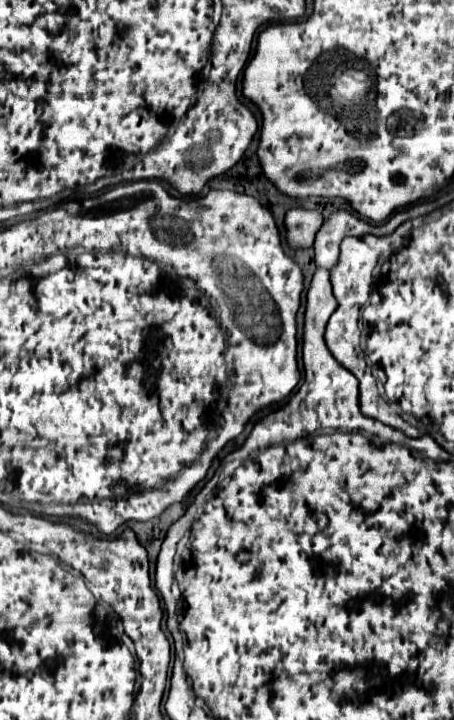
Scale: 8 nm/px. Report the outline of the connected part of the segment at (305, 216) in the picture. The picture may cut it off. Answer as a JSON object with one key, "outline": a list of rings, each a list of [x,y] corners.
{"outline":[[[291,208],[285,216],[287,242],[295,248],[307,248],[313,244],[317,230],[321,228],[323,216],[319,210]]]}

